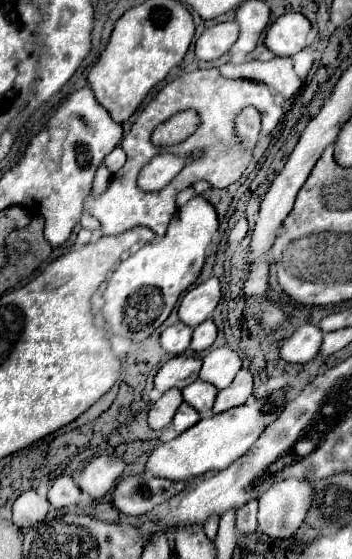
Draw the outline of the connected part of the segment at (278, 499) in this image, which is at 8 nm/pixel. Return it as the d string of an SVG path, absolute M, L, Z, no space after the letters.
M287 478L259 496L259 530L271 538L291 538L307 518L313 486L309 480Z

